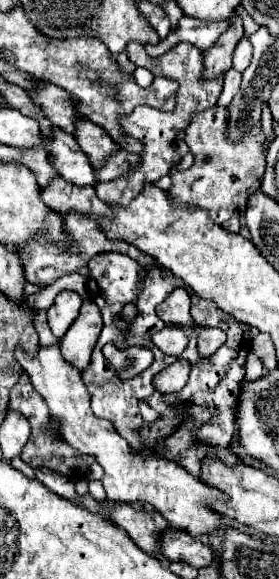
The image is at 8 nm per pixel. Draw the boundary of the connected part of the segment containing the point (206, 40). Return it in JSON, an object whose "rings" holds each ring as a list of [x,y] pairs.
{"rings":[[[182,16],[176,30],[170,30],[170,34],[158,42],[158,46],[144,46],[148,56],[158,58],[160,54],[166,54],[168,50],[172,50],[172,46],[180,44],[180,42],[190,42],[194,46],[198,46],[200,50],[210,48],[218,36],[228,30],[228,20],[220,20],[220,22],[204,22],[204,20],[196,20],[196,18],[188,18]]]}

